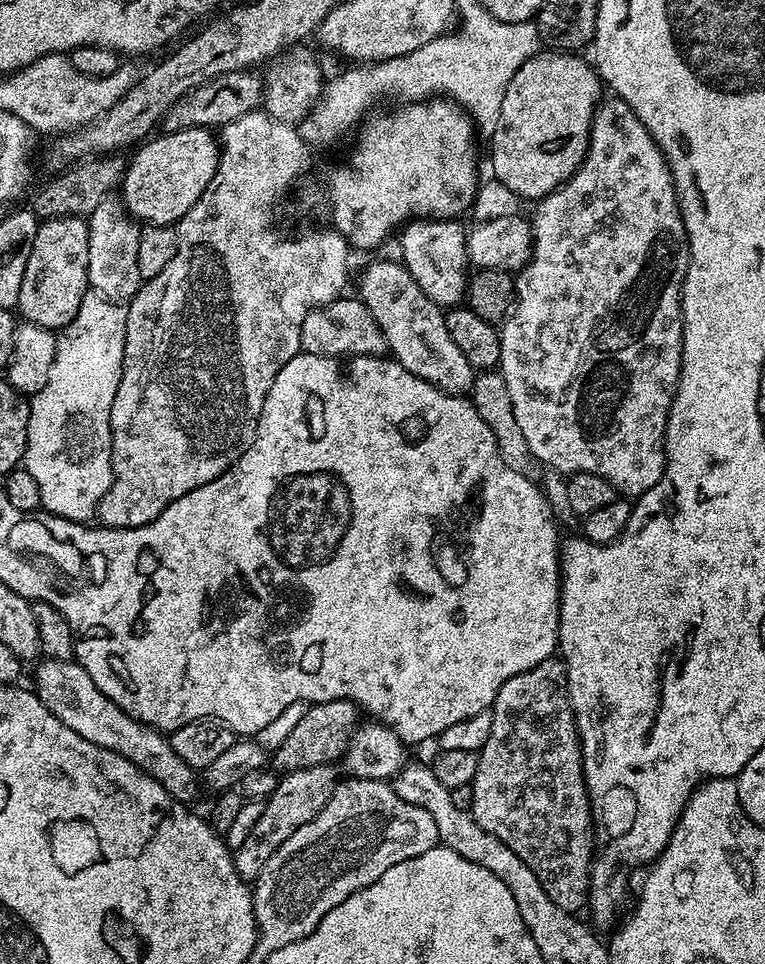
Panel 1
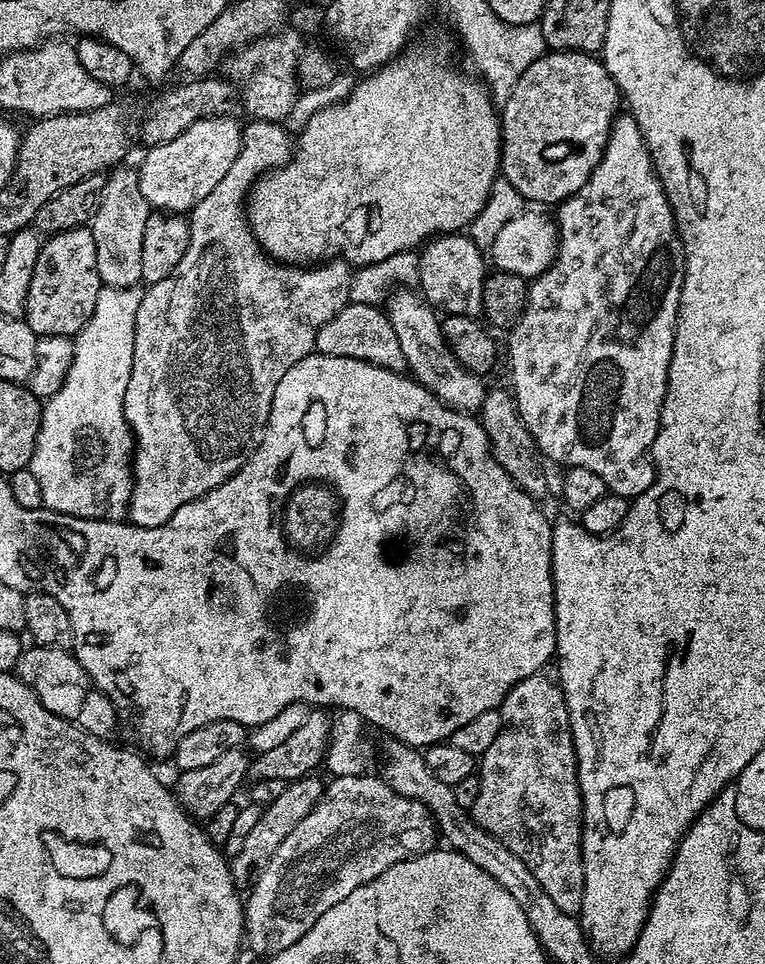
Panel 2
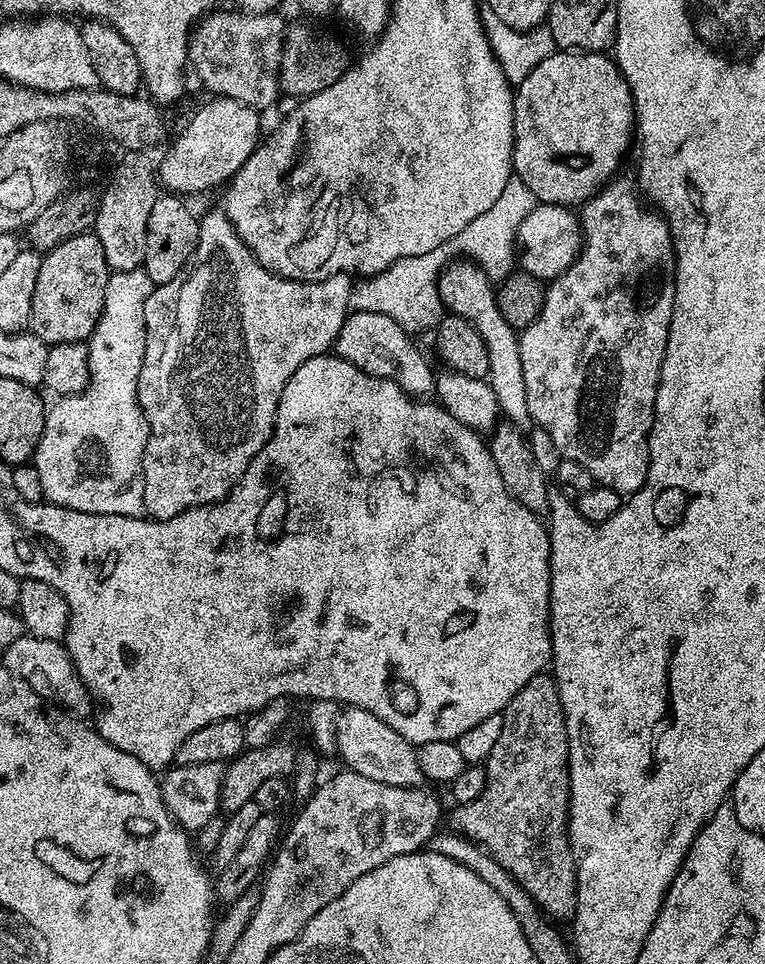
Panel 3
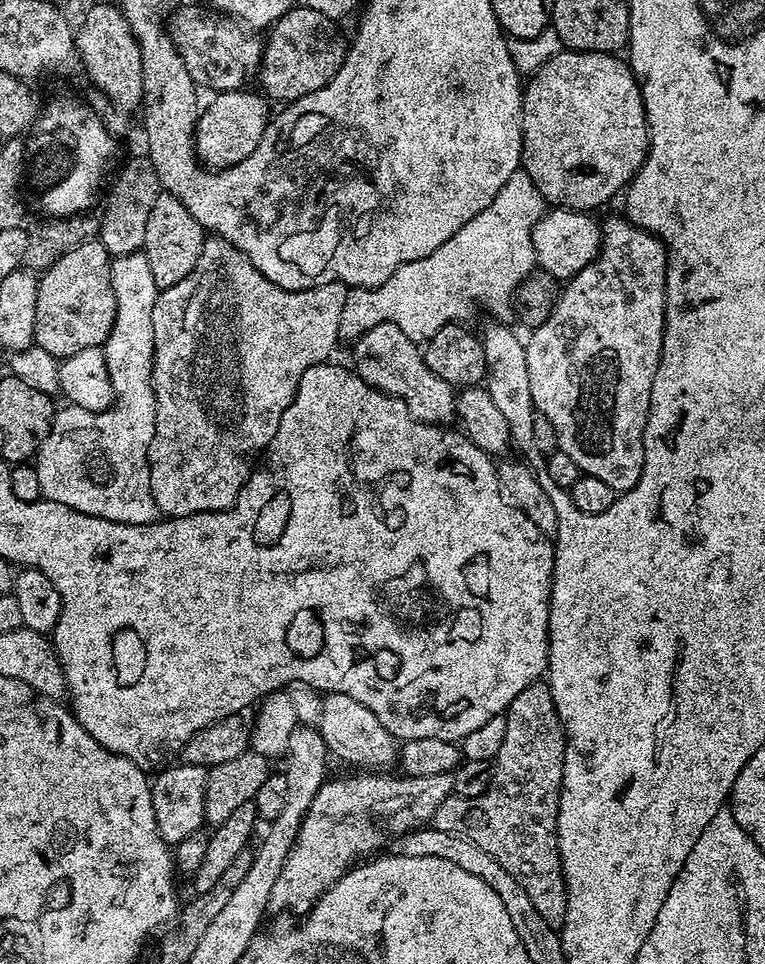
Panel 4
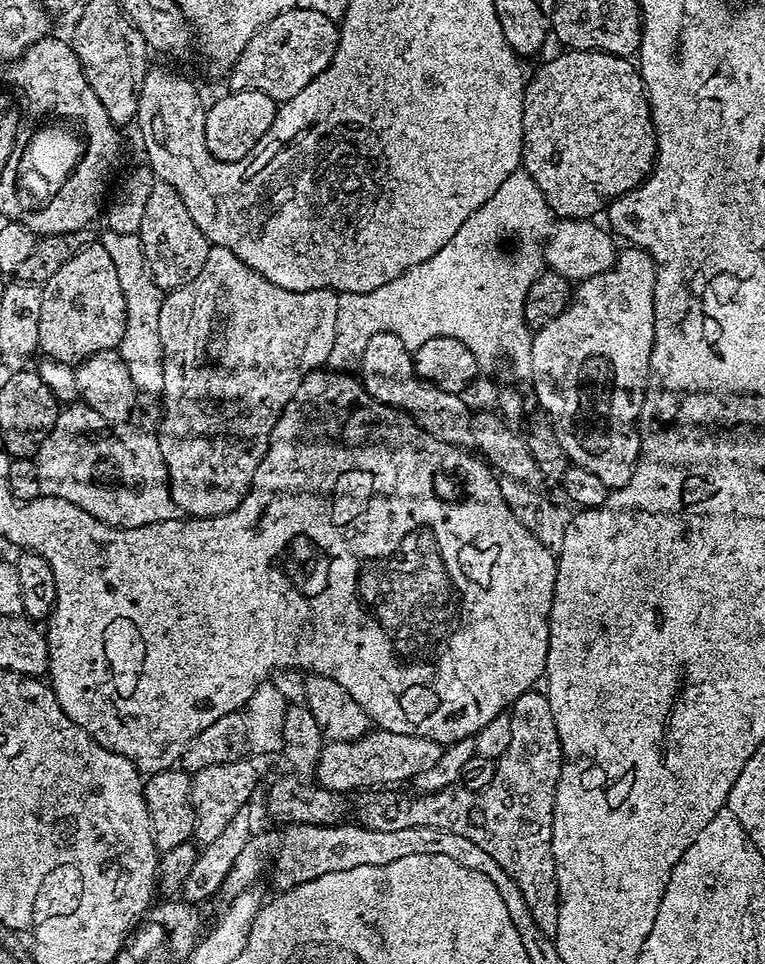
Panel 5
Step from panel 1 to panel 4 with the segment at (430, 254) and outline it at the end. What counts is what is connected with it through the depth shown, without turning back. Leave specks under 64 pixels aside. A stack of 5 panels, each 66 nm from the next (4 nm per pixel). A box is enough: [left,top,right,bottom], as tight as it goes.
[481,322,547,471]

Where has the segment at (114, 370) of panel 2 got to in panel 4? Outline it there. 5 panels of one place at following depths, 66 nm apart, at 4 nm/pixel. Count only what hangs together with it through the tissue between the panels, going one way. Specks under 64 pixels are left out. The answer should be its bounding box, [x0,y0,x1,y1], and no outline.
[34,251,158,524]

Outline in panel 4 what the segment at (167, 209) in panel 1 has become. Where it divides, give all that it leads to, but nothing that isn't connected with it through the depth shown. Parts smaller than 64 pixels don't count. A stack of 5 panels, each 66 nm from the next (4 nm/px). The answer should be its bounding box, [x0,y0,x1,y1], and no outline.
[196,91,270,169]

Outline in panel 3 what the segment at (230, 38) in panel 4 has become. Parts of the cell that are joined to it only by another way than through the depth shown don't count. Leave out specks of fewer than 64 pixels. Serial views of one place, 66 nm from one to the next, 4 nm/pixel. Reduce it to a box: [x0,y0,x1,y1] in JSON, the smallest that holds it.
[188,8,286,110]

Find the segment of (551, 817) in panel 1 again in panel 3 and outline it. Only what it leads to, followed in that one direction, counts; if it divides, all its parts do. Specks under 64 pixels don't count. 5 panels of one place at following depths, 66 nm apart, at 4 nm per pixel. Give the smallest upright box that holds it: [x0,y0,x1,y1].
[451,674,576,922]

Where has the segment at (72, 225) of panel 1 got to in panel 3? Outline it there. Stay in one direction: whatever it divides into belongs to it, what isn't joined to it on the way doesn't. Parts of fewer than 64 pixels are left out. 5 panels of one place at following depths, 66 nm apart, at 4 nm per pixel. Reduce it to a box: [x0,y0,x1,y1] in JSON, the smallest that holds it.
[30,231,109,346]

